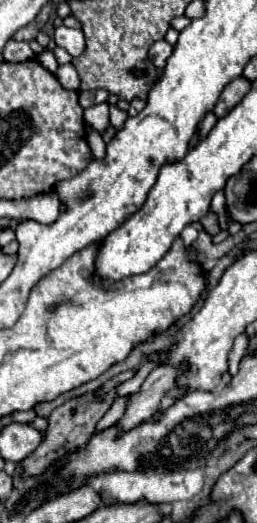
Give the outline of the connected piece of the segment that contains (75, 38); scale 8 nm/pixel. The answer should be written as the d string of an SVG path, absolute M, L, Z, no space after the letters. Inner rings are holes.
M58 26L54 32L54 42L64 48L72 57L78 57L86 48L86 38L80 28Z

